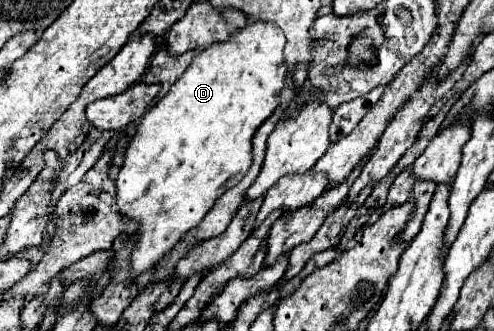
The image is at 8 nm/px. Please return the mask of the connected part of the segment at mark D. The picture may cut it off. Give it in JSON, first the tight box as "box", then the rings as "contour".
{"box":[116,22,288,280],"contour":[[[252,22],[252,24],[246,24],[242,30],[236,30],[226,42],[216,42],[212,46],[208,46],[206,50],[202,50],[200,54],[196,54],[194,62],[188,66],[188,70],[172,84],[170,92],[160,98],[146,114],[144,118],[140,120],[140,126],[138,126],[138,132],[134,134],[128,150],[126,150],[126,158],[124,158],[124,164],[120,168],[120,174],[116,178],[116,186],[118,186],[118,208],[122,212],[124,218],[130,218],[130,220],[136,220],[140,222],[140,240],[132,252],[132,272],[130,272],[130,278],[128,280],[134,280],[138,274],[142,274],[144,270],[152,268],[164,254],[168,254],[174,244],[182,238],[182,234],[186,234],[188,230],[192,230],[194,226],[198,226],[202,222],[202,218],[206,216],[206,212],[214,206],[214,202],[226,192],[230,190],[232,186],[236,186],[244,174],[248,172],[250,164],[252,164],[252,136],[254,132],[258,130],[258,126],[268,120],[272,116],[272,112],[280,106],[278,98],[280,98],[280,92],[286,84],[286,76],[288,76],[288,68],[286,68],[286,62],[284,62],[284,44],[286,44],[286,38],[284,34],[280,32],[280,28],[272,22]]]}

